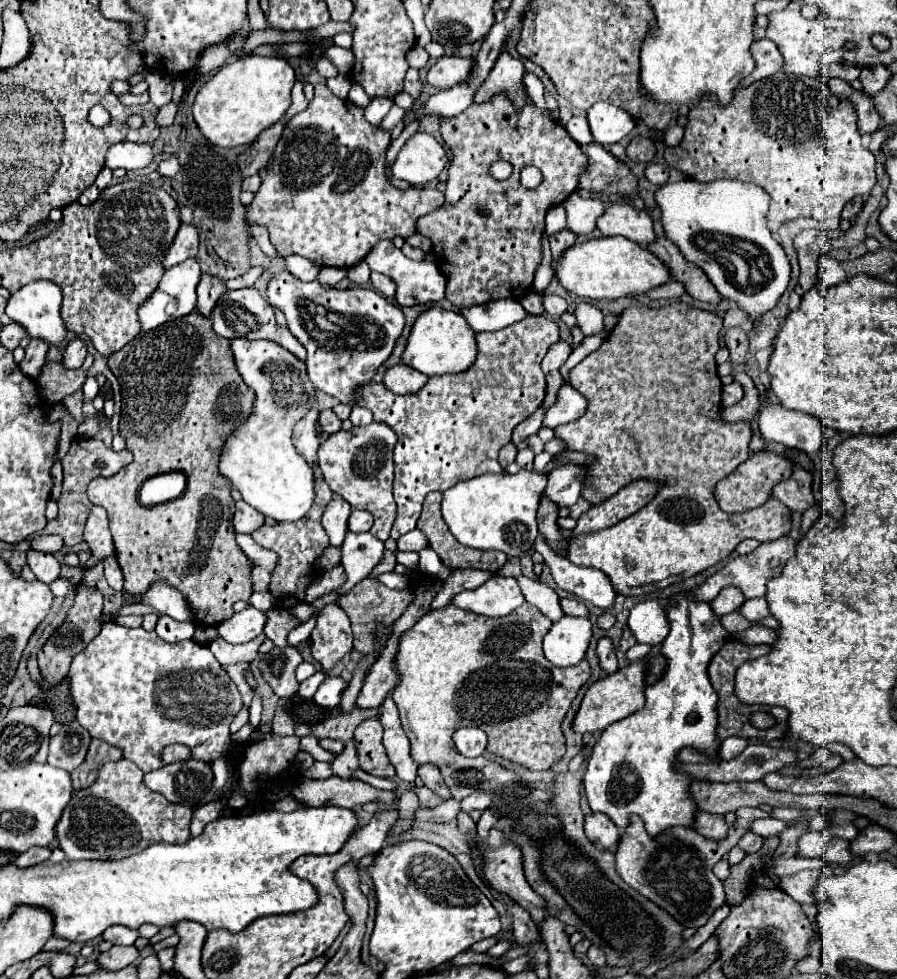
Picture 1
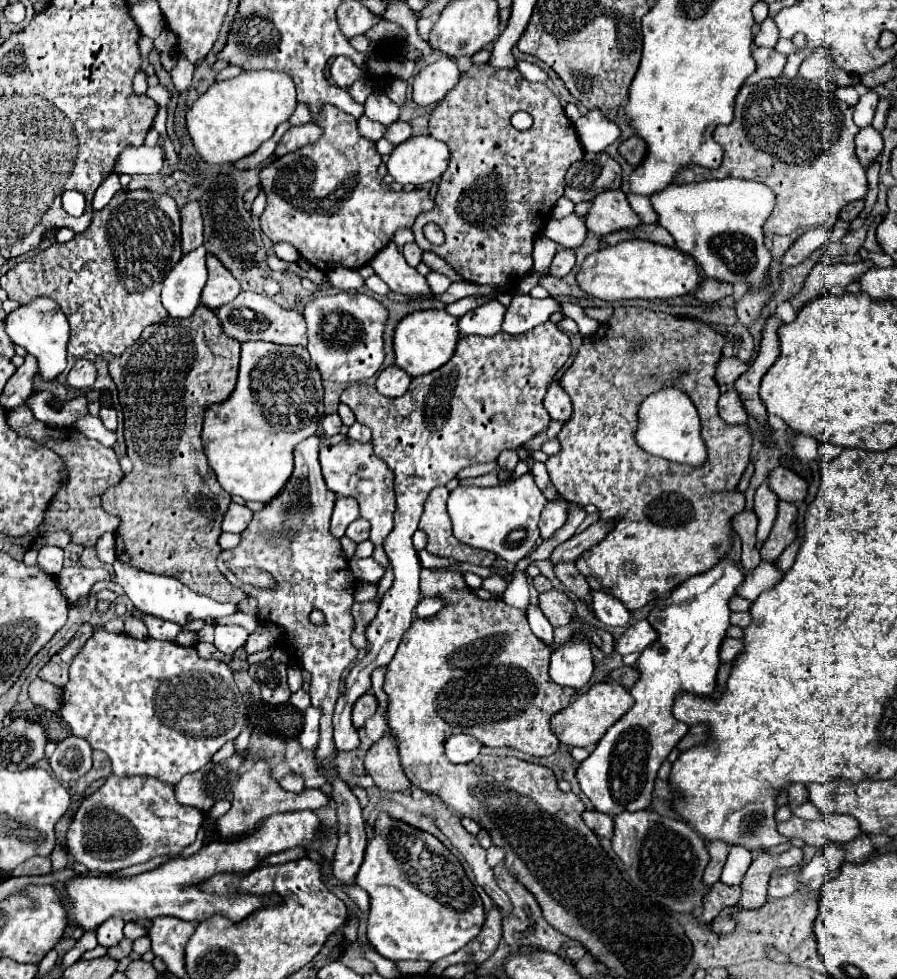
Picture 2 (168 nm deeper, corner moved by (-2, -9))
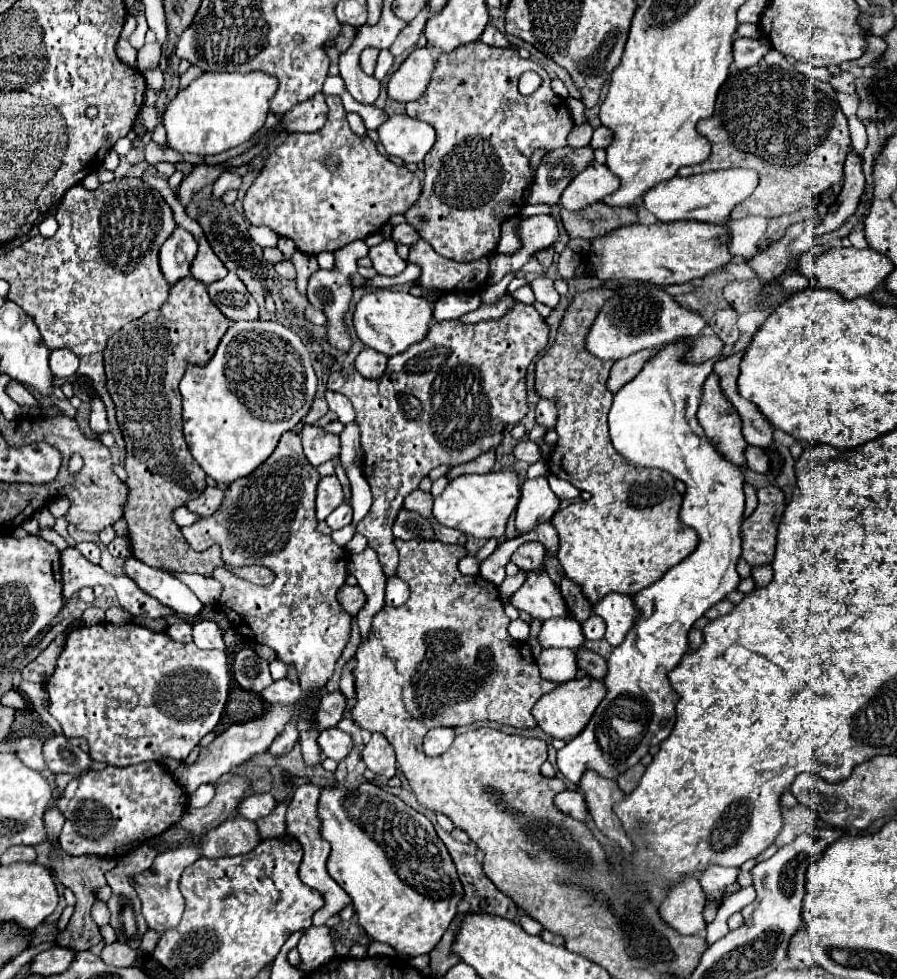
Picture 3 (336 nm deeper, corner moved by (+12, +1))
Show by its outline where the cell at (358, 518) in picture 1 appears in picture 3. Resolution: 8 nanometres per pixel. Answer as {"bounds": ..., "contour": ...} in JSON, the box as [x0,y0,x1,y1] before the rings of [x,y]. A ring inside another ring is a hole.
{"bounds":[326,503,352,529],"contour":[[[342,503],[340,507],[336,507],[326,517],[326,523],[328,523],[330,529],[340,529],[340,527],[346,527],[348,523],[352,523],[352,507],[350,507],[350,503]]]}

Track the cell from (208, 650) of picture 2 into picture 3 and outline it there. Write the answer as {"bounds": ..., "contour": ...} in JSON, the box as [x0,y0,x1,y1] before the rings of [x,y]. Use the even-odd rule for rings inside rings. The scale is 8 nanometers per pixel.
{"bounds":[166,623,192,643],"contour":[[[188,623],[170,625],[166,633],[168,633],[174,641],[180,641],[180,643],[190,643],[190,641],[192,641],[192,625],[188,625]]]}

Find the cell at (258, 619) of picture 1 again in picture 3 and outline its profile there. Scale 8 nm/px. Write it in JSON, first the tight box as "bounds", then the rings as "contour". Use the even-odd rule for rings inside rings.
{"bounds":[192,619,226,651],"contour":[[[198,619],[194,623],[192,637],[194,637],[196,647],[200,647],[200,649],[220,649],[220,651],[226,651],[226,645],[222,641],[222,629],[212,619]]]}

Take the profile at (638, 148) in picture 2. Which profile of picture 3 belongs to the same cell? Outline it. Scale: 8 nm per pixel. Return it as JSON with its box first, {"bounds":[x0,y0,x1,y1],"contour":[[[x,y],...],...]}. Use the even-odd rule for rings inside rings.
{"bounds":[590,127,612,149],"contour":[[[598,127],[594,131],[594,135],[592,135],[590,147],[594,147],[594,149],[606,149],[610,143],[612,143],[612,131],[608,127]]]}

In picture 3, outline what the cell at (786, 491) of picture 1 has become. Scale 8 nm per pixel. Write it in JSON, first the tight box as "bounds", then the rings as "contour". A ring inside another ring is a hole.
{"bounds":[746,445,770,475],"contour":[[[750,445],[750,447],[746,449],[746,461],[748,461],[748,467],[750,467],[752,471],[756,471],[756,473],[766,475],[768,469],[770,469],[768,457],[766,457],[766,453],[764,453],[760,447],[752,447],[752,445]]]}

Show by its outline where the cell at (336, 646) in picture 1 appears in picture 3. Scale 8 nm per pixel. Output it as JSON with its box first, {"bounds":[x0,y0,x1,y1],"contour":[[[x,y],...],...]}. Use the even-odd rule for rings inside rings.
{"bounds":[182,433,352,767],"contour":[[[284,433],[276,451],[266,463],[262,463],[262,467],[258,467],[258,471],[254,471],[254,475],[238,479],[238,483],[232,483],[226,489],[226,499],[214,517],[204,517],[192,527],[182,527],[182,535],[194,551],[206,551],[212,543],[218,543],[224,563],[266,565],[278,575],[272,585],[258,587],[234,579],[224,567],[214,569],[214,579],[224,585],[218,605],[236,631],[272,647],[280,661],[286,665],[292,663],[298,671],[304,699],[300,707],[302,715],[298,719],[300,749],[304,763],[310,767],[322,763],[322,751],[316,743],[316,707],[334,673],[334,665],[350,639],[352,623],[352,617],[336,603],[336,593],[348,577],[346,553],[332,541],[332,537],[316,531],[318,481],[320,473],[306,463],[300,437],[296,433]],[[230,527],[234,527],[232,533]],[[234,537],[242,543],[238,545]]]}

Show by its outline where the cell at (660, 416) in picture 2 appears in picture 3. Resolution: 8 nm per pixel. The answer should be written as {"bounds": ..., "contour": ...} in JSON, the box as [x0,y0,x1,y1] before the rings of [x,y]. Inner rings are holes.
{"bounds":[558,343,744,785],"contour":[[[670,343],[646,363],[644,369],[614,395],[608,425],[612,445],[624,459],[640,467],[664,469],[686,483],[680,519],[696,529],[700,543],[690,557],[634,595],[634,605],[640,615],[608,659],[608,675],[604,677],[608,693],[586,729],[558,751],[558,769],[574,785],[580,785],[586,771],[596,771],[600,777],[616,781],[648,753],[652,729],[654,745],[670,735],[678,697],[666,673],[690,651],[688,633],[692,625],[740,583],[736,561],[740,557],[744,475],[740,467],[732,465],[716,451],[696,417],[702,383],[712,373],[714,359],[702,365],[682,363],[686,349],[684,343]],[[644,715],[660,719],[660,723],[644,723]]]}

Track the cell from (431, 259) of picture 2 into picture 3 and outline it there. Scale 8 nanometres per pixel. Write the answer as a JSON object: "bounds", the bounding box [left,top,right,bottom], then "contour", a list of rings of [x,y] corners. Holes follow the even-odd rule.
{"bounds":[408,239,488,293],"contour":[[[422,239],[410,245],[408,261],[422,267],[422,275],[418,283],[438,293],[448,293],[458,289],[480,291],[484,289],[486,275],[488,275],[488,259],[480,259],[474,263],[454,263],[434,253],[434,249]]]}

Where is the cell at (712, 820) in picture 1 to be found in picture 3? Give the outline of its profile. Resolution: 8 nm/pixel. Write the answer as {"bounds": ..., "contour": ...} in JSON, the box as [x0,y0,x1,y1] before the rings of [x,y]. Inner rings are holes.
{"bounds":[660,875,706,935],"contour":[[[686,875],[682,881],[670,887],[668,899],[660,905],[660,915],[682,935],[694,935],[706,927],[702,917],[704,903],[706,897],[698,879],[694,875]]]}

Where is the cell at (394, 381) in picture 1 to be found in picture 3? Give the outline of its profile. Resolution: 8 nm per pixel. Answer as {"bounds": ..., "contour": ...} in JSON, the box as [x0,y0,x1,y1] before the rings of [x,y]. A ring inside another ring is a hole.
{"bounds":[356,349,388,379],"contour":[[[364,349],[356,357],[356,369],[366,379],[380,379],[386,373],[386,363],[388,363],[388,357],[374,349]]]}

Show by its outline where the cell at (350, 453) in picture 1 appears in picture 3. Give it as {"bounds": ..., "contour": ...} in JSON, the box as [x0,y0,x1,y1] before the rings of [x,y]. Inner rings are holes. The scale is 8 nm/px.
{"bounds":[302,425,340,469],"contour":[[[304,425],[302,433],[302,447],[306,459],[318,469],[326,461],[334,461],[340,455],[340,437],[326,433],[318,425]]]}

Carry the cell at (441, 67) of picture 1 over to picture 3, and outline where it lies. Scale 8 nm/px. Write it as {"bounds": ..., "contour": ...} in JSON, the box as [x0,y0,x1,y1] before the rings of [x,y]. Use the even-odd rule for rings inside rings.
{"bounds":[388,47,436,103],"contour":[[[428,47],[414,49],[408,55],[408,59],[400,65],[400,69],[390,77],[388,97],[400,103],[418,99],[428,89],[434,67],[436,67],[436,57]]]}

